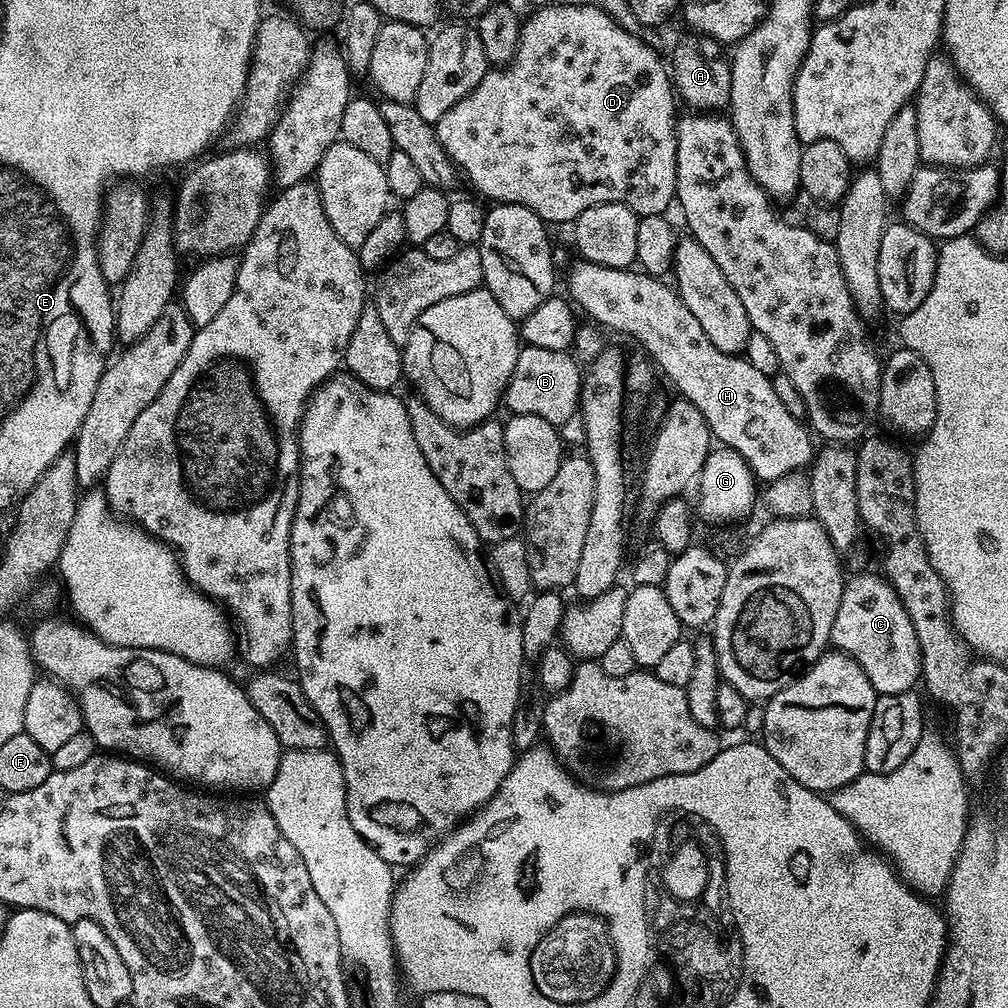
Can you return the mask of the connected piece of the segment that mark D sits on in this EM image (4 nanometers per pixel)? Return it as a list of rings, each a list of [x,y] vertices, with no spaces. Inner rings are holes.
[[[561,2],[555,4],[544,4],[532,17],[527,21],[526,19],[520,26],[520,37],[516,43],[516,52],[513,53],[511,59],[503,66],[493,67],[491,70],[484,73],[484,76],[477,82],[472,89],[469,90],[460,101],[454,106],[450,106],[450,110],[446,110],[442,114],[442,118],[436,121],[435,133],[437,142],[440,143],[449,159],[452,160],[456,168],[461,173],[468,175],[468,180],[481,192],[481,197],[489,196],[489,201],[499,202],[501,204],[525,204],[530,210],[534,210],[534,214],[538,214],[541,220],[552,224],[564,224],[575,222],[582,214],[582,210],[590,210],[590,206],[602,206],[603,204],[625,204],[628,209],[635,212],[637,217],[644,217],[648,215],[665,215],[669,210],[668,207],[673,207],[676,200],[676,155],[678,154],[678,142],[676,141],[676,121],[678,119],[678,111],[676,112],[676,104],[678,105],[678,97],[674,91],[672,77],[670,75],[670,68],[667,63],[660,61],[660,56],[647,44],[644,40],[639,40],[641,37],[634,32],[627,32],[618,22],[615,21],[610,13],[603,11],[601,7],[596,7],[591,2],[586,5],[564,5]]]

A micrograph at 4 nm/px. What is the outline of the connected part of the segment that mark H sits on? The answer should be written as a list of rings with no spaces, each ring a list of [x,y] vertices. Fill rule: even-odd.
[[[580,258],[577,259],[577,264],[573,266],[572,269],[568,272],[568,292],[567,295],[575,302],[575,305],[579,306],[594,320],[597,320],[600,324],[605,324],[608,328],[613,328],[616,332],[630,332],[634,336],[640,338],[641,344],[644,346],[643,351],[648,353],[651,356],[651,359],[654,361],[655,367],[656,364],[669,376],[670,379],[676,383],[677,388],[680,390],[679,395],[690,401],[694,406],[698,406],[698,410],[702,414],[702,418],[706,418],[708,423],[708,428],[711,430],[713,437],[725,447],[733,448],[738,452],[745,460],[748,461],[749,466],[752,468],[753,475],[759,481],[769,482],[774,479],[778,479],[786,473],[801,471],[805,469],[814,458],[814,447],[812,448],[812,439],[811,433],[806,432],[804,425],[799,419],[796,419],[790,414],[790,410],[786,408],[786,405],[783,404],[777,396],[776,391],[774,391],[774,386],[772,384],[772,379],[769,376],[762,374],[752,363],[750,363],[745,357],[728,354],[718,350],[714,346],[713,342],[710,342],[710,338],[706,336],[706,331],[702,330],[702,325],[694,315],[687,309],[683,298],[680,295],[677,295],[677,289],[673,287],[671,283],[663,284],[665,281],[659,276],[649,276],[643,270],[629,270],[627,268],[611,268],[610,266],[598,266],[594,262]]]

